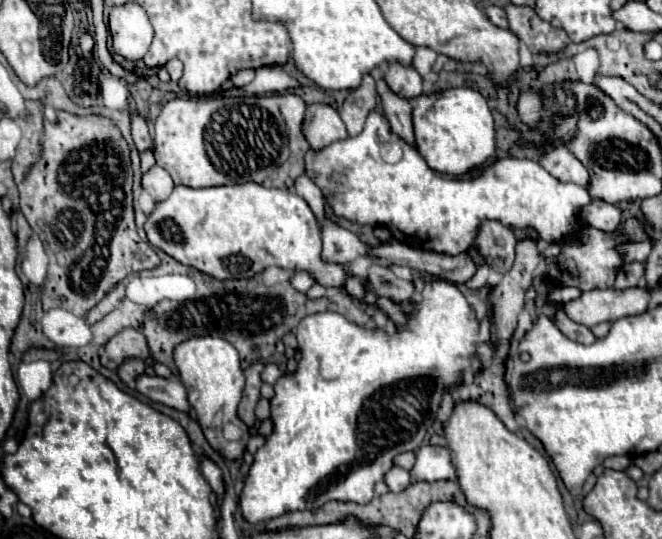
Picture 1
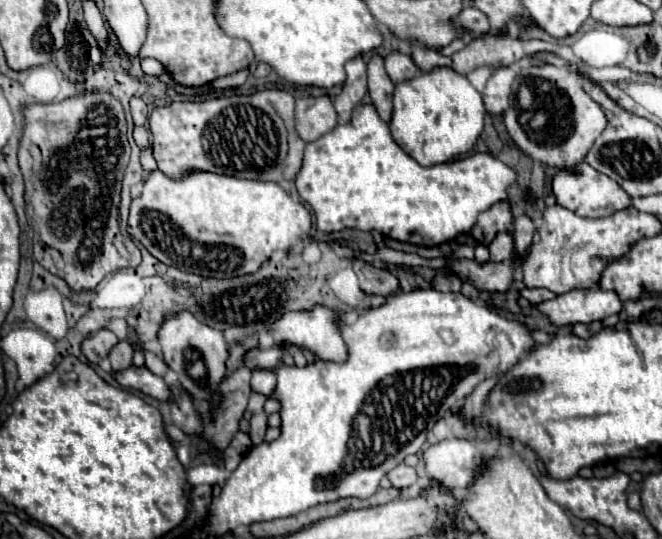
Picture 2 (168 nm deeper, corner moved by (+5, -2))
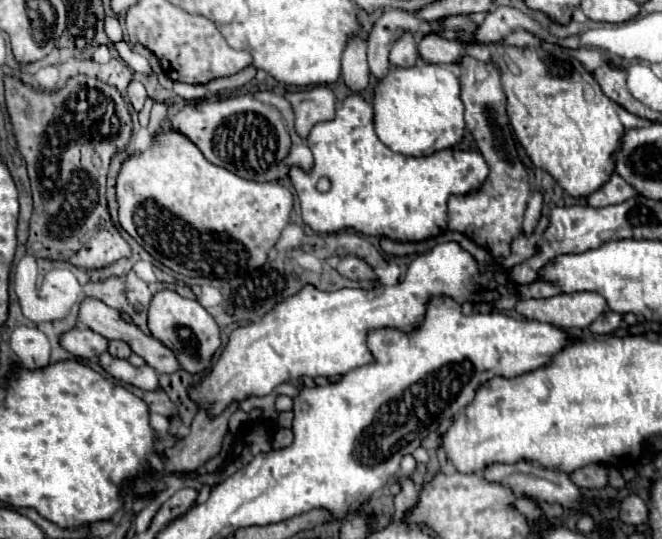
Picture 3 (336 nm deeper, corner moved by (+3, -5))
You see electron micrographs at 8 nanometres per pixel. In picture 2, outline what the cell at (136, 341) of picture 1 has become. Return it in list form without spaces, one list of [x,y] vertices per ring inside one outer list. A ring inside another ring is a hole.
[[[103,328],[103,330],[99,330],[97,334],[93,334],[93,336],[89,336],[89,338],[85,340],[83,346],[81,346],[81,350],[83,350],[83,354],[87,356],[87,360],[95,364],[97,360],[107,358],[109,350],[111,350],[113,346],[117,346],[117,344],[119,344],[119,338],[117,338],[111,330]]]

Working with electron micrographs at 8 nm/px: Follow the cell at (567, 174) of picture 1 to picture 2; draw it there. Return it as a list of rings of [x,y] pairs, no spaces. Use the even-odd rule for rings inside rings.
[[[581,162],[573,168],[561,168],[553,176],[553,194],[557,198],[557,204],[575,212],[581,218],[607,218],[619,210],[627,210],[631,206],[631,198],[619,184],[615,184],[611,178],[603,176],[589,164]]]

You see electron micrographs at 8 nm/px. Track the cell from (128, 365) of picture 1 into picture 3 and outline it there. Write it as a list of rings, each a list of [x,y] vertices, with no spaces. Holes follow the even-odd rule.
[[[109,341],[107,351],[109,351],[111,355],[121,357],[121,359],[127,359],[127,357],[131,355],[131,347],[129,347],[125,341]]]

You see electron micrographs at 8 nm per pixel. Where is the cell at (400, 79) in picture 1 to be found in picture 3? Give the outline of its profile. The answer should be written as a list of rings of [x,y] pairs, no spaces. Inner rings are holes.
[[[403,33],[393,45],[389,61],[391,65],[397,65],[397,67],[413,67],[413,63],[417,63],[417,57],[419,57],[419,51],[417,51],[417,41],[413,33]]]

